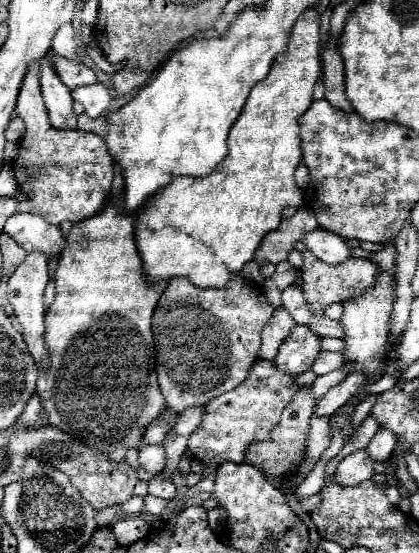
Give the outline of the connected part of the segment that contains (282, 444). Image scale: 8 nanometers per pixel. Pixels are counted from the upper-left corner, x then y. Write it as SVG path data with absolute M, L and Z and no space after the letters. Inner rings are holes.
M303 386L301 394L283 410L281 422L277 424L277 430L273 430L273 438L269 442L259 442L253 446L253 462L251 466L265 470L265 478L273 482L273 478L285 478L289 474L289 466L297 462L297 454L305 448L305 434L309 434L309 418L313 414L313 392L311 386Z

